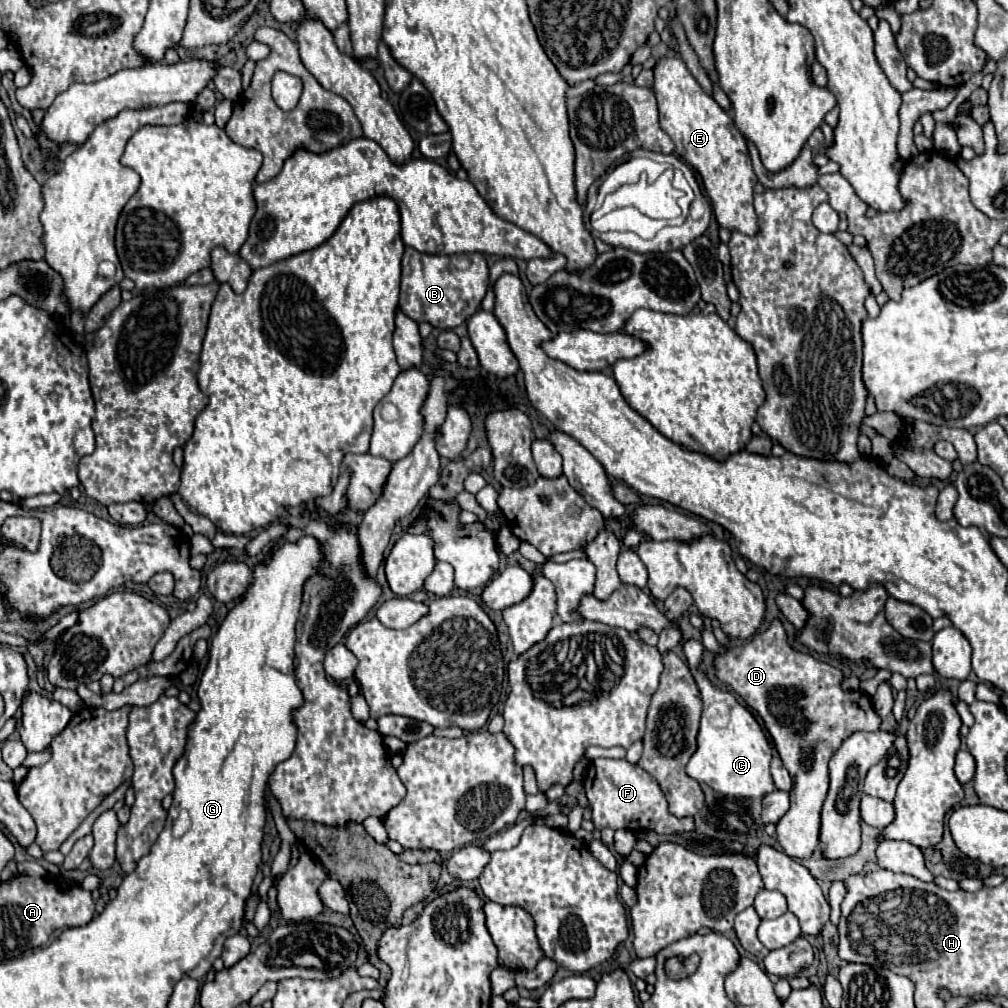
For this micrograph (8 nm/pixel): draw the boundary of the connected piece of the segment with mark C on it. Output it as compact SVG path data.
M696 672L694 678L704 700L704 710L696 738L698 746L686 764L686 774L726 796L762 798L770 794L774 790L774 782L770 780L772 748L760 724L756 722L752 712L734 698L734 694L714 688L702 672Z

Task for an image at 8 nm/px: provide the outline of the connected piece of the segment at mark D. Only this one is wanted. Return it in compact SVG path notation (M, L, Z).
M778 618L764 632L756 632L750 642L726 646L724 654L714 654L714 670L764 720L784 768L794 778L790 810L776 824L776 838L788 856L810 858L818 846L818 824L828 792L830 758L854 732L880 730L882 720L874 710L872 698L862 690L842 688L842 670L794 650Z

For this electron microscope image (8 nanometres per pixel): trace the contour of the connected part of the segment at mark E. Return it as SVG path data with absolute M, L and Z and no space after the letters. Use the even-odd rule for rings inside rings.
M664 56L654 66L654 94L660 108L660 126L676 144L678 156L698 170L710 204L720 226L754 236L758 232L758 220L754 216L752 194L758 182L744 136L738 132L732 116L724 112L716 100L702 90L702 86L688 72L680 58Z

